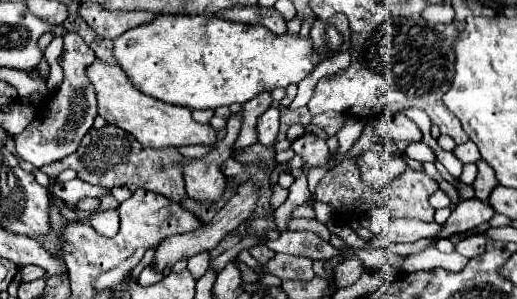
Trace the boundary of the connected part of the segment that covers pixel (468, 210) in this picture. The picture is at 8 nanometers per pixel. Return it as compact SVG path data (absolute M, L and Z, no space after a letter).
M466 199L460 201L456 205L456 209L452 211L452 215L448 217L448 221L444 223L444 229L438 237L450 237L454 233L462 233L468 229L474 229L486 221L490 221L494 217L494 211L488 203L480 201L480 199Z

